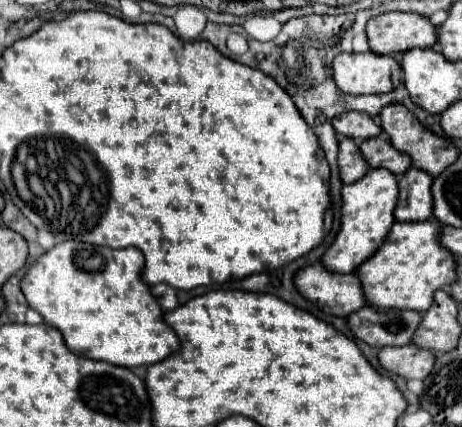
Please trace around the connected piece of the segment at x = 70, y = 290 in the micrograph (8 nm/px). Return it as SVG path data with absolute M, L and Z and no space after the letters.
M65 241L49 249L23 277L23 293L29 307L39 311L47 325L63 333L69 349L83 357L109 361L121 367L141 367L163 361L181 349L177 333L163 321L163 309L151 295L151 287L141 281L145 261L139 249L109 249L81 241Z

